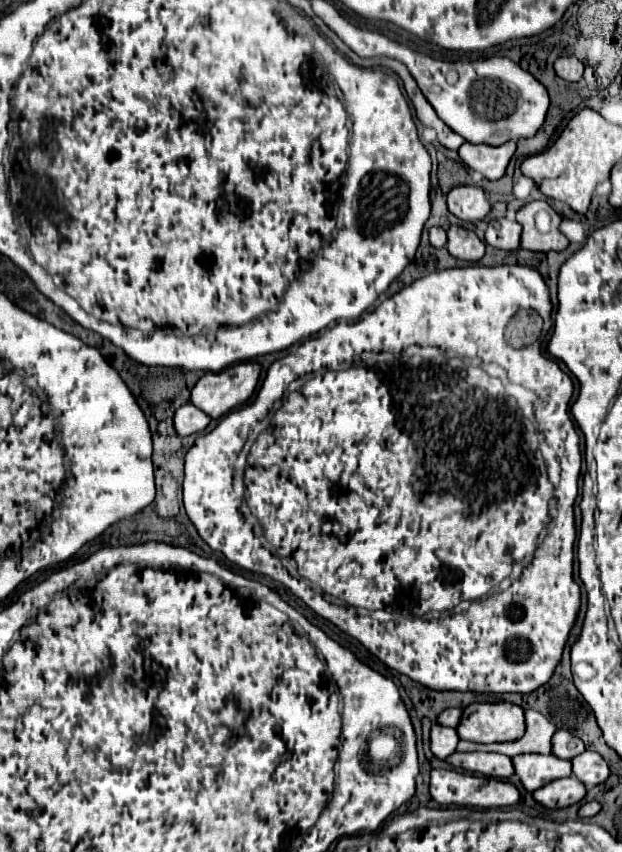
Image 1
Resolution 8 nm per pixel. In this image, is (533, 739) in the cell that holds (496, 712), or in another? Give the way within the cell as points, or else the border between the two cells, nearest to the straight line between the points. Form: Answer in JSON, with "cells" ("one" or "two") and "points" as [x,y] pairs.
{"cells":"two","points":[[485,744],[507,743],[510,741],[516,741],[516,739],[520,739],[520,737],[523,737],[525,733],[525,711]]}

